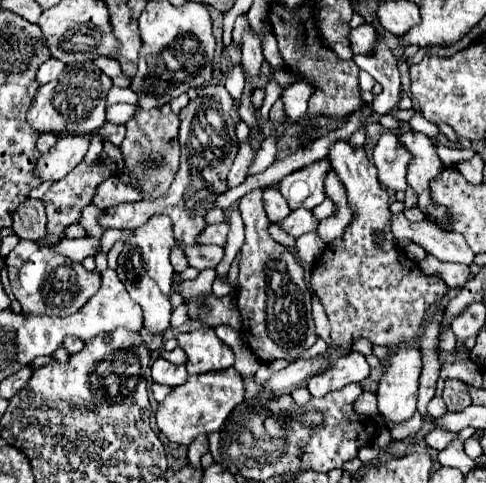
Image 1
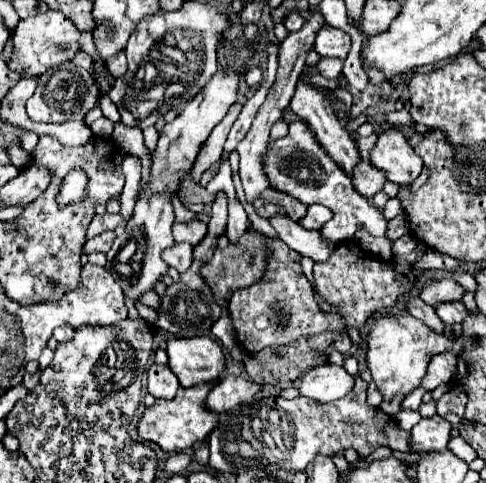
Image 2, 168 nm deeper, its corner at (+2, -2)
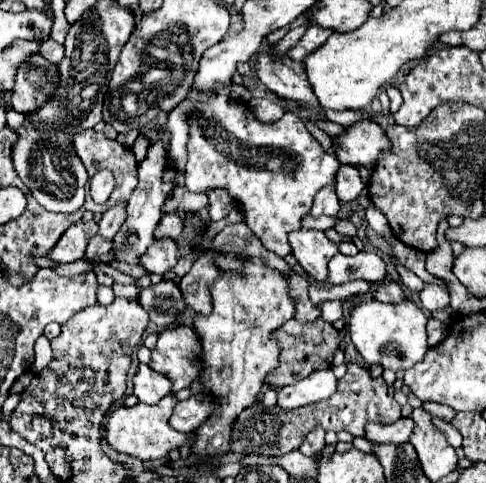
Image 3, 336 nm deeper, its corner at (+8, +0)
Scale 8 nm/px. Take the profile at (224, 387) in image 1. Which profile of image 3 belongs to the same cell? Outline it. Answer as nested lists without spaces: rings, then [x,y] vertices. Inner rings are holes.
[[[168,394],[158,404],[152,404],[152,406],[140,404],[140,402],[136,406],[132,406],[132,408],[118,406],[110,414],[110,418],[108,418],[108,424],[106,424],[106,442],[116,452],[128,454],[128,456],[134,456],[134,458],[140,458],[142,462],[164,458],[168,454],[168,450],[180,448],[190,438],[190,434],[180,434],[180,432],[176,432],[176,430],[172,430],[168,426],[168,418],[170,418],[174,406],[176,406],[174,394]]]

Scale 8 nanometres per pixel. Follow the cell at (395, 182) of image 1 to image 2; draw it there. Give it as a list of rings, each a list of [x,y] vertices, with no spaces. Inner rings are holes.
[[[360,162],[354,168],[352,184],[364,198],[372,198],[376,192],[380,192],[384,188],[386,174],[378,172],[378,168],[374,168],[374,164],[370,164],[370,162]]]

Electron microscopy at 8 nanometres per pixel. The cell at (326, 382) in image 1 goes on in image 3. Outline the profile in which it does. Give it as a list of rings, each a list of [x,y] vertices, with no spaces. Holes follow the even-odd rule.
[[[330,368],[326,370],[316,370],[308,378],[284,386],[278,390],[278,406],[292,410],[300,406],[308,406],[320,400],[328,400],[336,392],[336,376],[332,374]]]

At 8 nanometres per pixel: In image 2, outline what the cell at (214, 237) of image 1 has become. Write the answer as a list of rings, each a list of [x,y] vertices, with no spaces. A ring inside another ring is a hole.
[[[192,220],[192,222],[184,222],[184,224],[174,224],[172,228],[176,242],[188,242],[192,246],[200,244],[200,240],[204,240],[208,226],[200,220]]]

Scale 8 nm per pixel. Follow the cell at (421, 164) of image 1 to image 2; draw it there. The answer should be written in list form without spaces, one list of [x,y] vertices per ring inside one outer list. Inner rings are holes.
[[[386,130],[380,134],[374,150],[372,164],[386,172],[390,182],[410,186],[422,172],[422,158],[410,148],[408,138],[400,130]]]

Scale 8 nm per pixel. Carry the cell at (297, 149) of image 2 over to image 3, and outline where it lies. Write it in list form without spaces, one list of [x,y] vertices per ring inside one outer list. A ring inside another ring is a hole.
[[[224,86],[212,102],[200,102],[196,106],[196,118],[192,118],[188,158],[186,158],[186,188],[190,192],[208,192],[224,188],[244,212],[244,222],[260,238],[266,250],[272,250],[291,266],[293,272],[309,283],[309,297],[314,304],[326,300],[345,301],[352,295],[366,293],[372,283],[356,280],[321,289],[312,285],[306,271],[290,250],[288,234],[302,227],[302,220],[311,209],[312,201],[320,186],[336,180],[340,162],[334,154],[328,154],[306,130],[302,118],[294,112],[286,112],[278,122],[264,124],[256,120],[252,110],[244,102],[228,102],[232,88]]]

